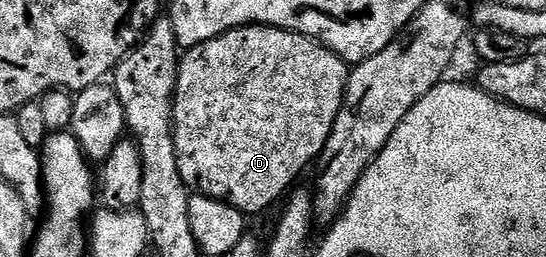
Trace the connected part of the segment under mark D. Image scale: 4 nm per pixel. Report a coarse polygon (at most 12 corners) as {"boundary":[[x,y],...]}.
{"boundary":[[237,27],[178,64],[191,192],[247,216],[321,156],[348,65]]}

